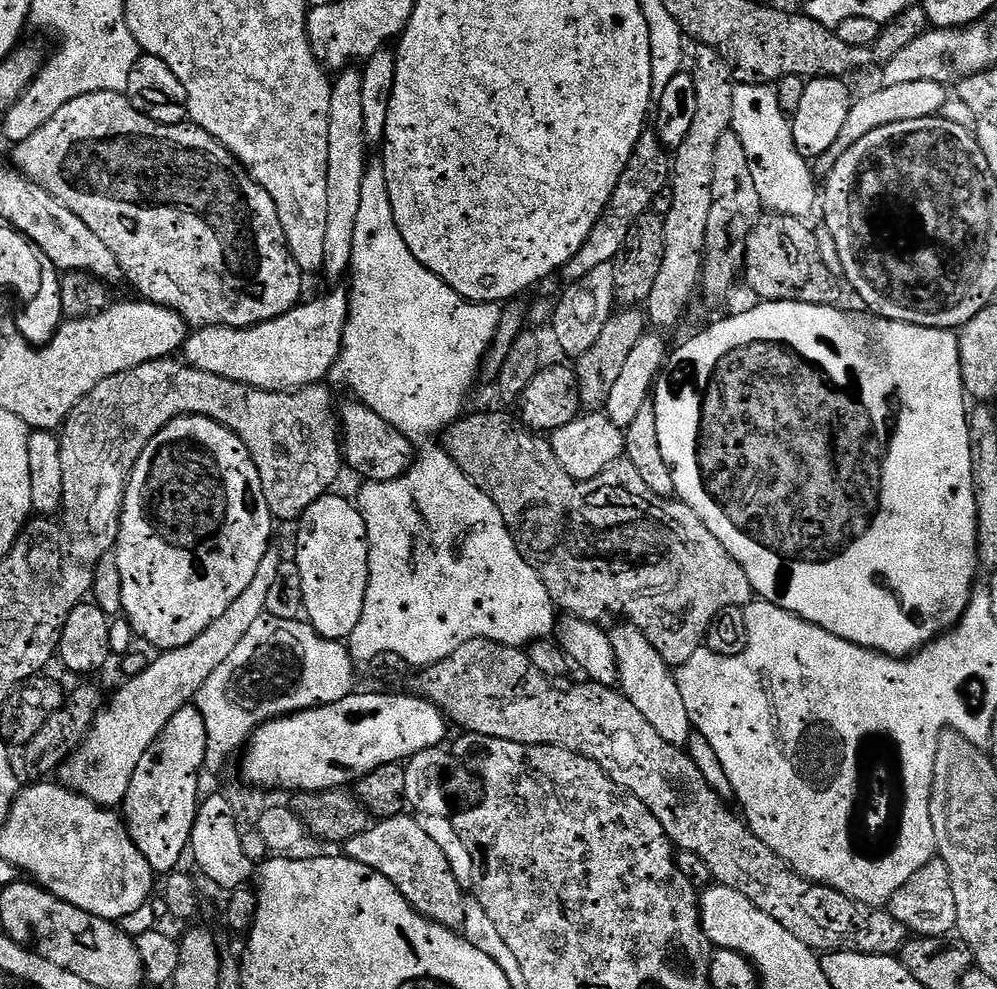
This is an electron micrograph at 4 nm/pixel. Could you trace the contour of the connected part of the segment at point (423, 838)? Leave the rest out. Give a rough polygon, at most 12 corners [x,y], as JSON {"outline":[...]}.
{"outline":[[401,814],[342,852],[390,878],[426,919],[463,925],[465,889],[446,854]]}

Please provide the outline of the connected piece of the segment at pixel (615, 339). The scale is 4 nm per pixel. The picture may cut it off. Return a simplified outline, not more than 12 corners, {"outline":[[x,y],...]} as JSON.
{"outline":[[639,307],[613,311],[598,342],[575,361],[580,402],[607,409],[645,334]]}

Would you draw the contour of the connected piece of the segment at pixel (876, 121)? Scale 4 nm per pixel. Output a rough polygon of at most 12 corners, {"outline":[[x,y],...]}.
{"outline":[[938,82],[880,86],[853,103],[821,173],[870,130],[938,116],[950,99]]}

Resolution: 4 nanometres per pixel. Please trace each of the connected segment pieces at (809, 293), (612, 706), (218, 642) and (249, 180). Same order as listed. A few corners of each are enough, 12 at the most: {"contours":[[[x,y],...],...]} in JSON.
{"contours":[[[798,216],[757,219],[743,283],[764,302],[839,305],[841,281]],[[471,640],[415,695],[476,736],[590,758],[715,883],[817,953],[908,929],[799,876],[623,692]],[[281,559],[194,642],[123,681],[59,769],[102,808],[123,805],[154,738],[265,615]],[[82,94],[11,149],[193,329],[301,303],[274,198],[197,124]]]}

